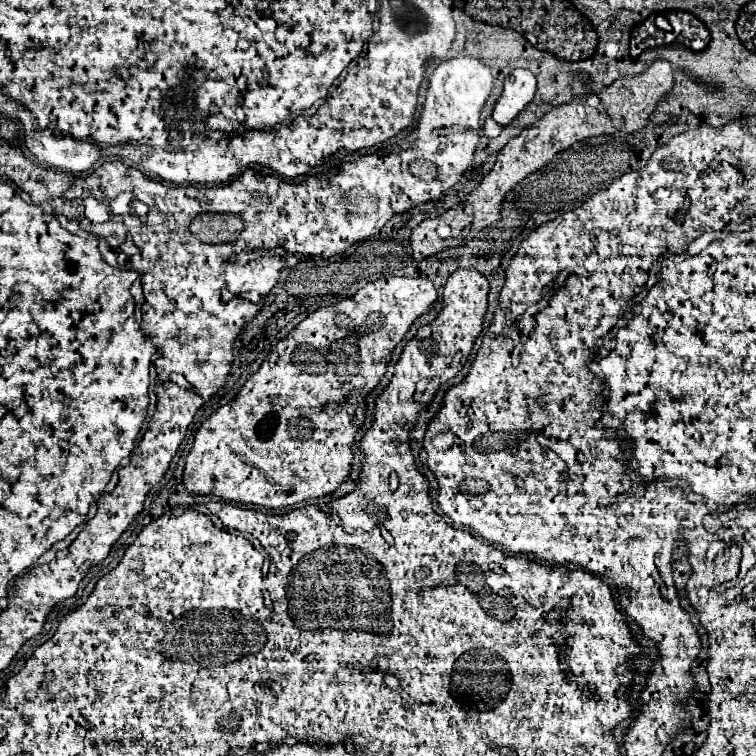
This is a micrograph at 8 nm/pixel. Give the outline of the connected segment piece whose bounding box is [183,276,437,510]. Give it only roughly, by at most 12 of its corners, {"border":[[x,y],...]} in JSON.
{"border":[[435,300],[311,312],[195,434],[185,490],[279,510],[347,478],[365,396]]}

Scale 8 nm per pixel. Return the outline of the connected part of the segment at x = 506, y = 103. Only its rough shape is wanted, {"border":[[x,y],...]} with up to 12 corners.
{"border":[[517,68],[493,106],[509,124],[535,96],[535,74]]}

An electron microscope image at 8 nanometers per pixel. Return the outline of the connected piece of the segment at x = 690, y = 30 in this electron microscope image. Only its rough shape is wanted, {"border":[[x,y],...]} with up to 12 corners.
{"border":[[669,12],[675,42],[703,50],[707,26],[691,12]]}

